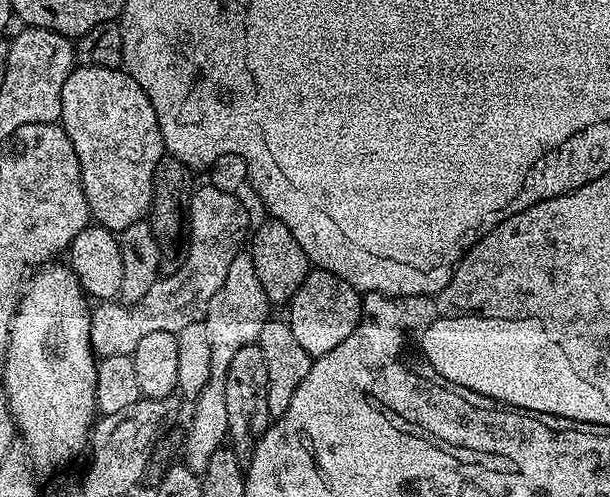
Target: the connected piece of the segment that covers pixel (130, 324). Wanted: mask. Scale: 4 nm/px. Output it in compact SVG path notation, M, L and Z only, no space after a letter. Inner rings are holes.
M210 184L200 185L191 197L187 207L187 255L177 268L177 272L160 277L158 282L149 288L149 292L139 302L124 304L119 300L103 300L92 309L91 312L91 349L96 355L108 358L109 356L125 356L132 354L137 348L137 343L143 337L149 336L152 332L173 332L178 334L181 328L187 327L194 322L202 322L206 319L209 300L225 284L225 276L229 276L229 264L241 252L239 246L248 241L249 226L247 230L247 210L239 203L240 199L229 192L221 192Z

